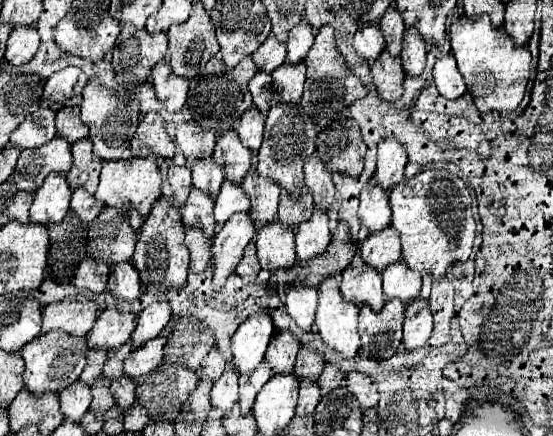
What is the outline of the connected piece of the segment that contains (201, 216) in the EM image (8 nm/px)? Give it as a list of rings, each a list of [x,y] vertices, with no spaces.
[[[191,189],[191,195],[187,203],[181,207],[183,225],[197,227],[203,235],[215,235],[215,221],[213,221],[213,197],[207,193],[201,193],[197,189]]]

